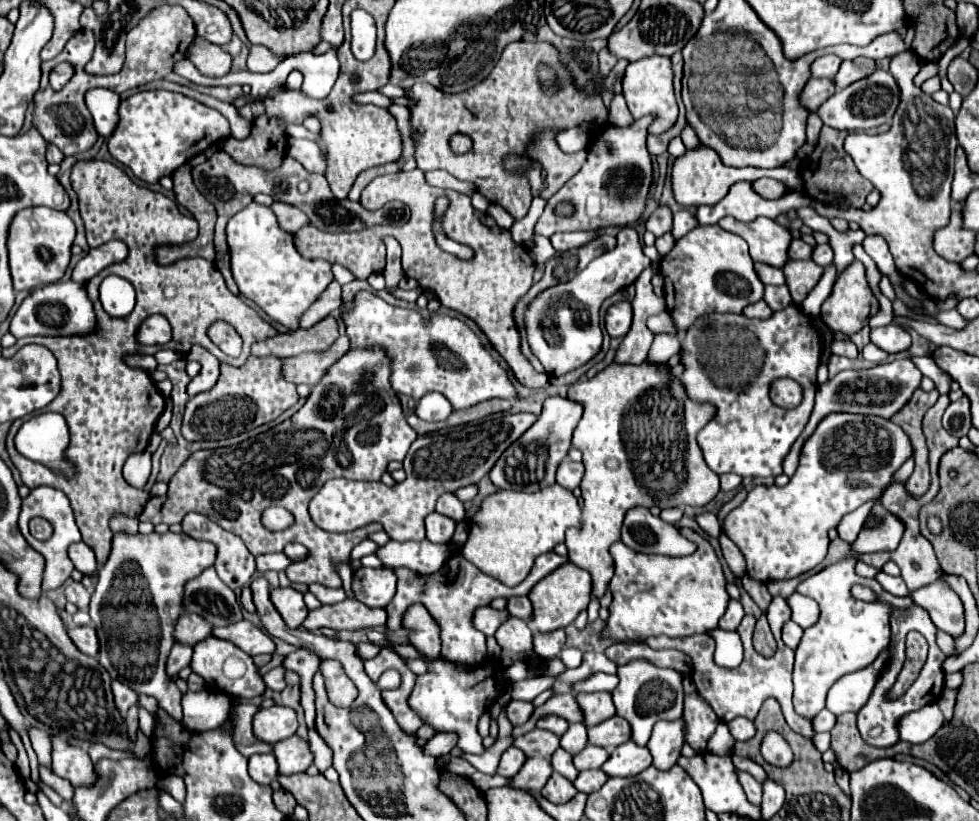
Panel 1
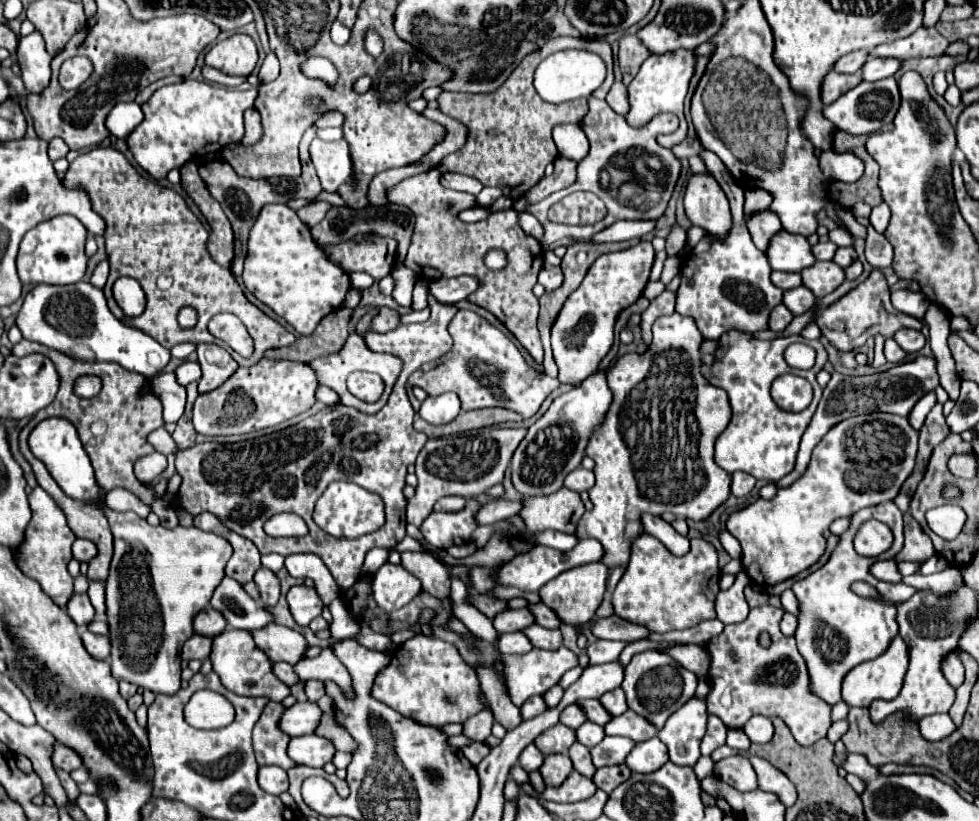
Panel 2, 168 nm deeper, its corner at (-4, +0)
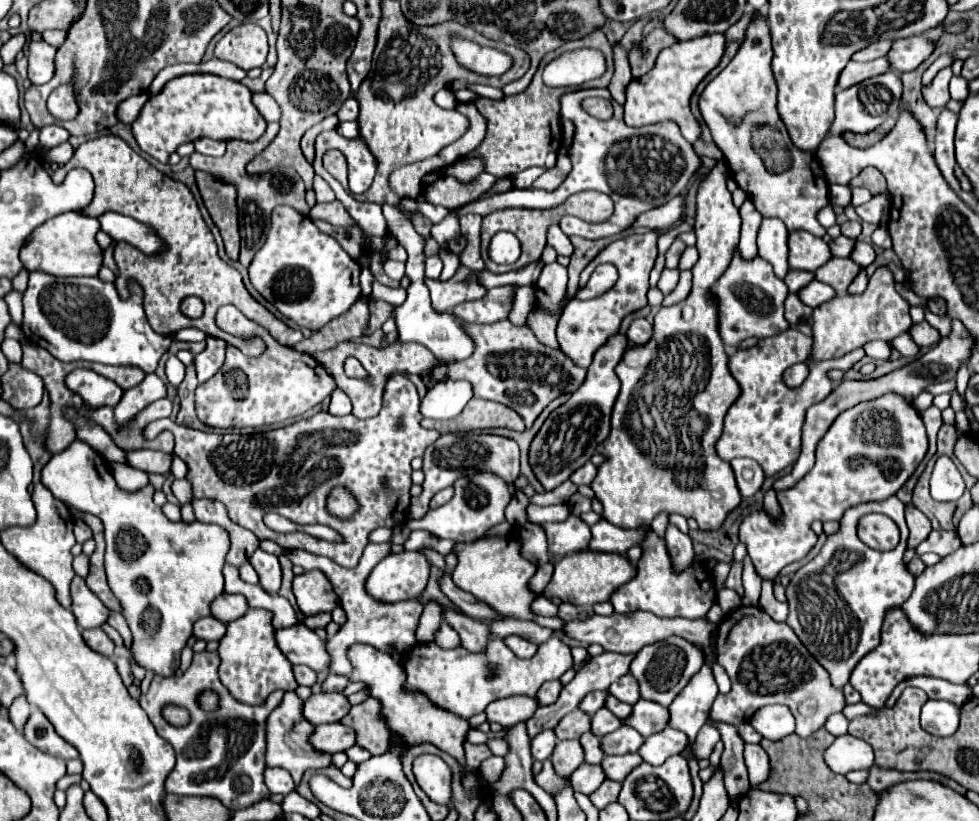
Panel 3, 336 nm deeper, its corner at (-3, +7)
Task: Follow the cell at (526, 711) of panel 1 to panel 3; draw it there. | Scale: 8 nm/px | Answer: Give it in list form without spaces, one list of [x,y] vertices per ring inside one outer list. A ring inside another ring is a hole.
[[[550,680],[550,682],[542,684],[542,688],[538,690],[536,698],[538,698],[538,702],[540,702],[542,706],[546,706],[546,704],[554,704],[554,702],[558,700],[562,688],[564,688],[564,686],[562,686],[560,680]]]

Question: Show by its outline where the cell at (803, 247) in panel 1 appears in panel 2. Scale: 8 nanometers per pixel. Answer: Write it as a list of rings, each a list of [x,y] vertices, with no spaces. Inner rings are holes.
[[[827,241],[827,243],[817,243],[817,245],[811,247],[815,259],[819,259],[819,261],[829,261],[831,255],[835,255],[835,249],[837,249],[837,245],[831,243],[831,241]]]

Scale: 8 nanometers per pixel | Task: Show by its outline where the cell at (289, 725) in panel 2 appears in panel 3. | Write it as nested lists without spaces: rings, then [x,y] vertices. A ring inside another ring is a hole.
[[[342,692],[332,694],[314,694],[304,702],[304,716],[314,724],[330,724],[340,722],[350,712],[350,702]]]

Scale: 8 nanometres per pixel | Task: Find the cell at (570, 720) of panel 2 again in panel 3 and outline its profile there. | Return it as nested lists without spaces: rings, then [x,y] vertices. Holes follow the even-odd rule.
[[[590,692],[582,702],[580,702],[580,710],[584,710],[586,714],[596,714],[598,708],[604,708],[604,702],[606,702],[606,696],[608,692]]]

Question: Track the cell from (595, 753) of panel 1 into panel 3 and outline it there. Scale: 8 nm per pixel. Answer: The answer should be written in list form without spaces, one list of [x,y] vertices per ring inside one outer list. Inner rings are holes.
[[[622,726],[618,732],[606,734],[602,738],[602,750],[606,754],[628,754],[628,752],[638,752],[638,748],[644,744],[644,738],[632,728],[632,726]]]

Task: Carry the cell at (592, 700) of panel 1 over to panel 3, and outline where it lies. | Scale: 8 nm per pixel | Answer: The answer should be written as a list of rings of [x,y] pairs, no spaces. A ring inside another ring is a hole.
[[[626,674],[622,678],[618,678],[610,688],[608,692],[612,696],[616,696],[618,700],[626,702],[626,704],[636,704],[638,698],[640,698],[640,688],[638,688],[638,680],[632,676],[632,674]]]

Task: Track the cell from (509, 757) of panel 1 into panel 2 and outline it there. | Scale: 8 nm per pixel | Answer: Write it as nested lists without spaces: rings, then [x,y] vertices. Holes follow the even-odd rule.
[[[529,745],[527,749],[523,749],[523,753],[519,755],[519,765],[521,765],[527,773],[537,771],[537,769],[541,767],[541,763],[543,763],[543,755],[541,755],[541,751],[535,749],[533,745]]]

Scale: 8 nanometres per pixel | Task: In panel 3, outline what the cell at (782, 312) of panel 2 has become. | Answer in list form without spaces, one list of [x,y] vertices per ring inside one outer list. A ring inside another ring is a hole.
[[[788,294],[788,298],[786,298],[786,320],[790,320],[790,324],[796,326],[802,320],[810,320],[810,316],[812,316],[812,308],[802,304],[798,294]]]

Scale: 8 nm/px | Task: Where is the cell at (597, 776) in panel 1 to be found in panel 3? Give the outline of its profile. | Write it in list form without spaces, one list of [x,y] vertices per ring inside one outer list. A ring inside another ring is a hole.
[[[624,754],[624,756],[606,756],[602,760],[602,768],[606,772],[606,778],[622,782],[636,766],[640,766],[644,760],[638,754]]]

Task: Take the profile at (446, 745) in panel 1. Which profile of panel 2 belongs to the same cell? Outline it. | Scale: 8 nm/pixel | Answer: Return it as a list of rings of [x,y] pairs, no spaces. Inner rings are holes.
[[[479,711],[463,723],[463,735],[473,741],[485,741],[491,735],[491,725],[493,725],[491,711]]]

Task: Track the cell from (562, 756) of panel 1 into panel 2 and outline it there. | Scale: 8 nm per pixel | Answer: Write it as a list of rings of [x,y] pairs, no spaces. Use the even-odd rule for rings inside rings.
[[[573,743],[567,751],[567,755],[571,757],[571,763],[573,763],[573,769],[577,773],[581,773],[583,777],[591,777],[595,773],[595,767],[591,763],[591,755],[589,755],[589,749],[583,747],[581,743]]]

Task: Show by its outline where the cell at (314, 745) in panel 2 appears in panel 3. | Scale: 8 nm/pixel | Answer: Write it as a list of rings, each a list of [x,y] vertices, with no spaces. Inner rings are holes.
[[[322,724],[316,728],[314,738],[310,738],[314,742],[314,748],[322,750],[322,752],[342,752],[348,750],[356,744],[356,732],[344,724]]]

